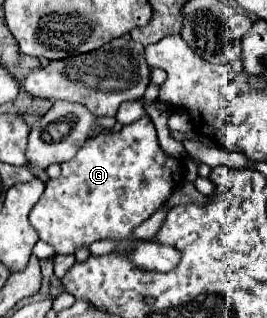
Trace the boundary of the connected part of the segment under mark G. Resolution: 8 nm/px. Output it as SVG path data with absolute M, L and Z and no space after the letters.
M148 116L140 118L140 122L124 126L114 134L98 134L90 138L88 144L68 162L62 164L62 172L58 178L50 178L46 182L46 190L38 204L30 212L30 224L38 232L40 240L54 246L58 254L72 254L76 246L90 246L98 240L116 240L120 248L130 244L130 232L148 220L172 194L176 182L182 180L182 162L176 158L168 158L160 150L156 128Z

